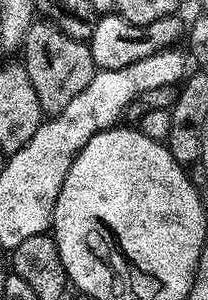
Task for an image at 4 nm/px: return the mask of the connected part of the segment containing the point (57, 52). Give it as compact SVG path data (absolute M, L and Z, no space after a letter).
M35 21L30 26L20 48L20 59L28 73L28 81L32 81L32 89L36 89L36 101L40 101L40 109L46 117L59 115L64 105L68 105L68 101L92 81L96 70L89 42L68 37L49 21Z

